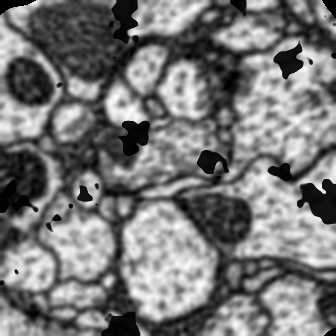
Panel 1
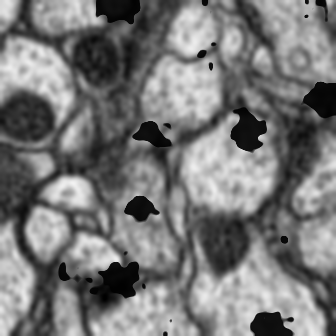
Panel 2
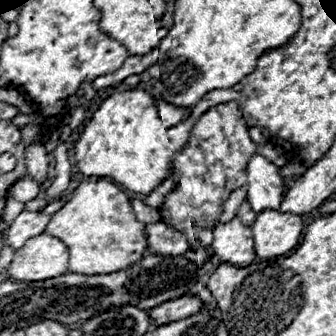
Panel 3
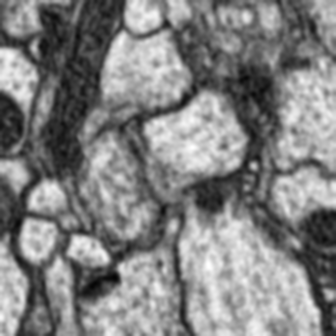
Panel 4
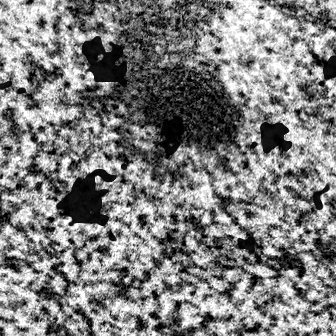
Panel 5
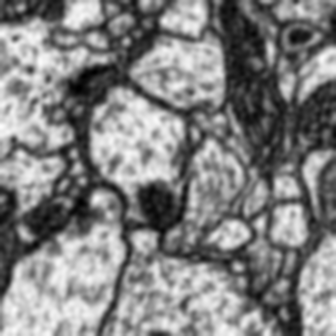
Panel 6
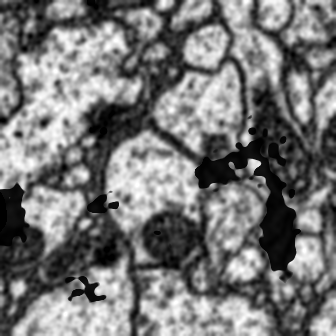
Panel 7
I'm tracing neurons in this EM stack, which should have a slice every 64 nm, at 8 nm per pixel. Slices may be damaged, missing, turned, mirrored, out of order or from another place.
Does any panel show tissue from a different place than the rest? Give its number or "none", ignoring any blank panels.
5

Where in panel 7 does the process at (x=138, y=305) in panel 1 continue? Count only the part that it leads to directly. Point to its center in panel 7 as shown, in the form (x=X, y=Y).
(x=151, y=188)

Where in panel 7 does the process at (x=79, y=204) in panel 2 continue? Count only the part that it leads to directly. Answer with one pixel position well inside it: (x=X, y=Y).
(x=311, y=220)

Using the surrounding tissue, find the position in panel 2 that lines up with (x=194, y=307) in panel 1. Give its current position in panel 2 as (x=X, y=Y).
(x=283, y=170)

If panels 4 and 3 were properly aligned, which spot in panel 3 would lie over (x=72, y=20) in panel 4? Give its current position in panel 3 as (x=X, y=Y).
(x=93, y=322)

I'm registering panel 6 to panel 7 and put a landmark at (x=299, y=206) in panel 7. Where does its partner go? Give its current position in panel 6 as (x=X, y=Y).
(x=279, y=173)

